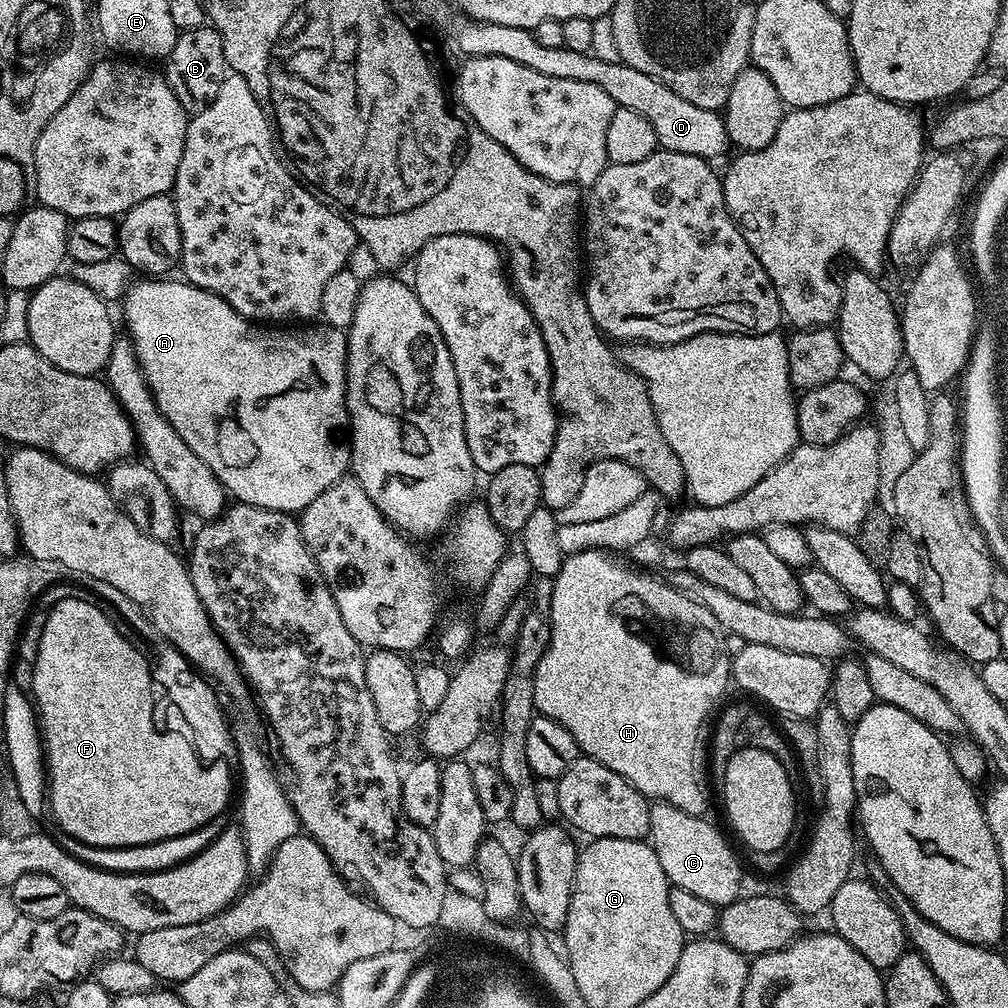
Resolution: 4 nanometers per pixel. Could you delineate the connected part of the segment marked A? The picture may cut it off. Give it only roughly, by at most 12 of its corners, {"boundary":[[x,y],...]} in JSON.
{"boundary":[[183,278],[122,297],[140,374],[241,504],[350,468],[348,333]]}

